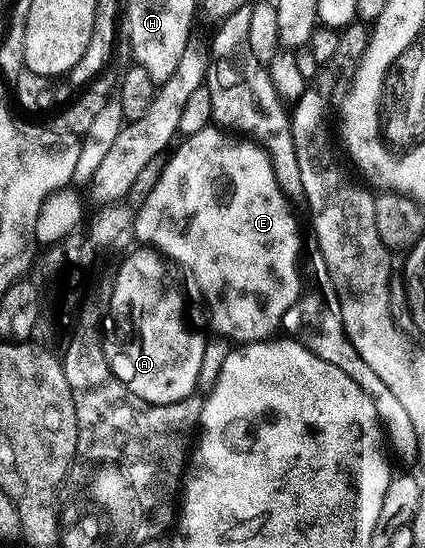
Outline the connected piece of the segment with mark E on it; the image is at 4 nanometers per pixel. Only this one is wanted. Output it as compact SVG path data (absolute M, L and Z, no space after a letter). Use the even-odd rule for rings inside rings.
M209 126L198 130L198 134L183 137L171 149L158 182L136 210L131 231L136 232L141 245L155 248L192 271L208 303L213 333L231 342L251 344L254 340L269 339L280 319L297 307L302 296L300 228L291 207L274 178L272 163L263 148L249 139L233 138L227 131Z

